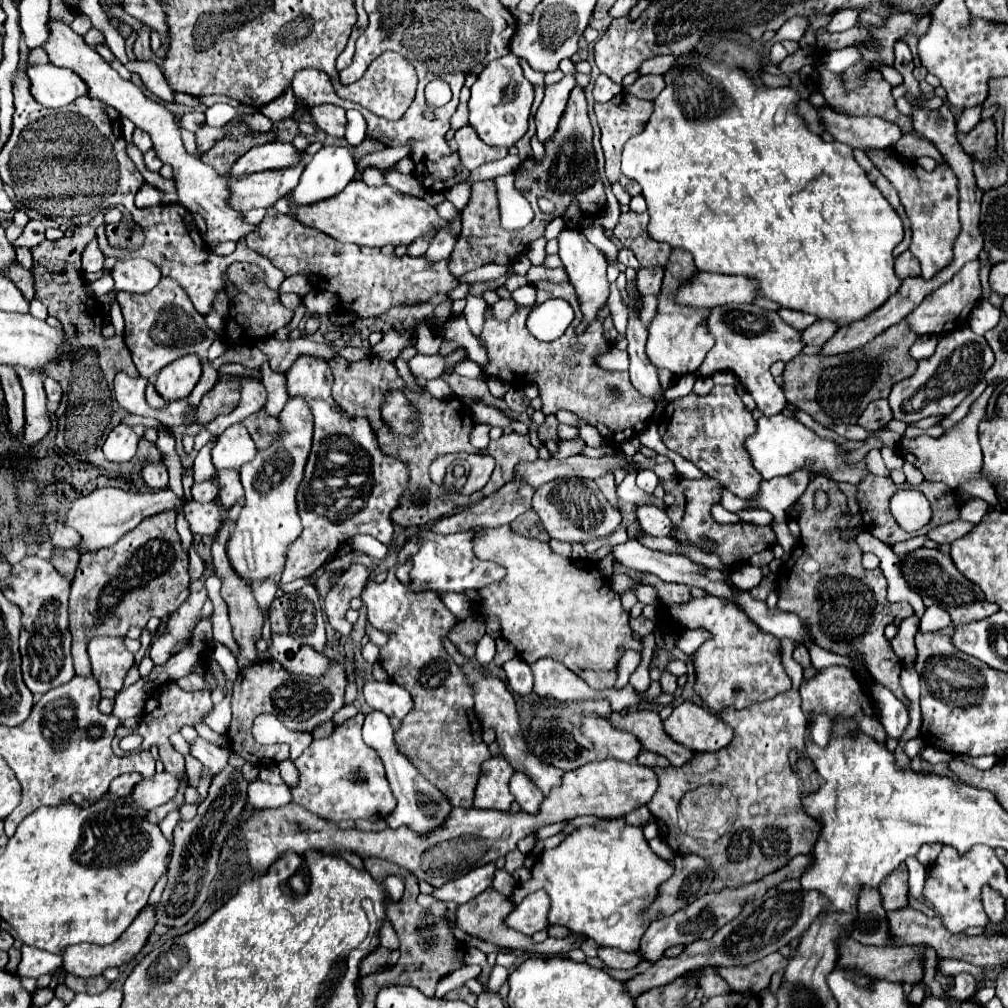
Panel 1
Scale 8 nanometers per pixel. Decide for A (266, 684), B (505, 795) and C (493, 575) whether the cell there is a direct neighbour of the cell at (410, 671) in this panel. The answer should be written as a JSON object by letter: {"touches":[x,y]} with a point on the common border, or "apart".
{"A":"apart","B":{"touches":[478,779]},"C":{"touches":[423,592]}}

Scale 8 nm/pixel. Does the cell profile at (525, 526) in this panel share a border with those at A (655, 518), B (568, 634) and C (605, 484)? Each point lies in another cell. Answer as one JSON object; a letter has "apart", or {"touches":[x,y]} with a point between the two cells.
{"A":"apart","B":{"touches":[526,536]},"C":"apart"}

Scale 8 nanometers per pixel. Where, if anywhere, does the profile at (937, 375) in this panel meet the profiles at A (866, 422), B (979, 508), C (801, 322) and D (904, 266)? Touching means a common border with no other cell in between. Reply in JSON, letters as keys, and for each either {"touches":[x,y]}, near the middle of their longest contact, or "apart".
{"A":{"touches":[891,407]},"B":"apart","C":"apart","D":"apart"}

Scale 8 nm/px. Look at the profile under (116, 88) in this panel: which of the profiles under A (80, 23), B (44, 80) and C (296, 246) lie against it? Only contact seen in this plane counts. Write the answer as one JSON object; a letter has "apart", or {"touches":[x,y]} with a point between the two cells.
{"A":{"touches":[75,32]},"B":{"touches":[74,72]},"C":{"touches":[251,232]}}

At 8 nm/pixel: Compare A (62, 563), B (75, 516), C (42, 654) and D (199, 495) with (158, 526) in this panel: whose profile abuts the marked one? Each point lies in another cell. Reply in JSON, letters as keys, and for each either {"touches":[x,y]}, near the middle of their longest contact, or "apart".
{"A":{"touches":[76,567]},"B":{"touches":[129,530]},"C":{"touches":[68,617]},"D":"apart"}

